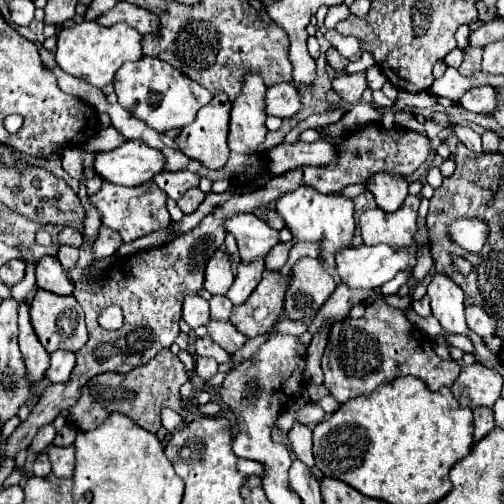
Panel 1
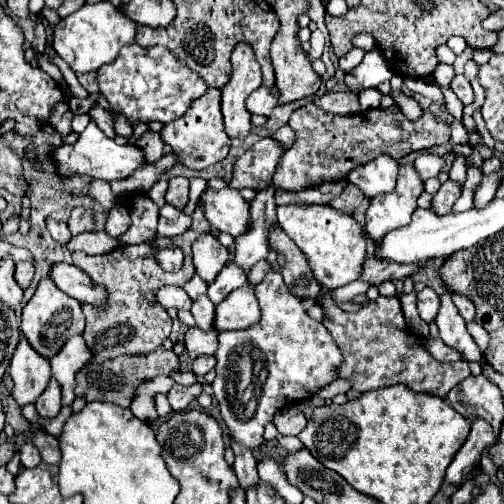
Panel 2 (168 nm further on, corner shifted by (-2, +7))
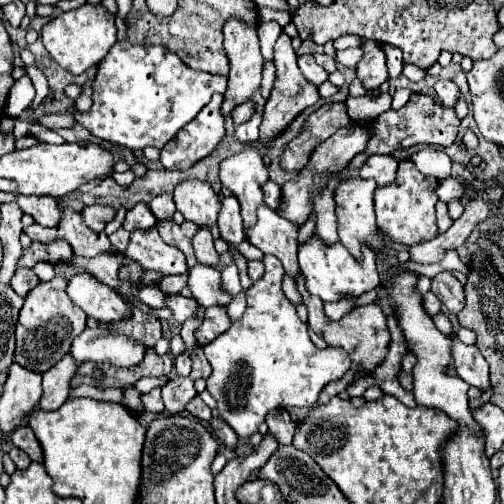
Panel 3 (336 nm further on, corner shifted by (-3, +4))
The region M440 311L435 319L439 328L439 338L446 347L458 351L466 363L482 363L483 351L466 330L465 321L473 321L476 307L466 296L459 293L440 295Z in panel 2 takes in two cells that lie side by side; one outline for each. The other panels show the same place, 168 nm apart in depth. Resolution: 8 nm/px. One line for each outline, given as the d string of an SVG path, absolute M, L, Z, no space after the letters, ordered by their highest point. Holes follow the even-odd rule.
M447 291L440 295L440 300L440 311L435 319L440 332L439 338L446 347L458 351L461 360L465 360L466 363L482 363L483 351L466 330L464 318L458 314L456 306L452 303L451 293Z
M451 293L451 299L454 306L457 308L458 314L464 318L465 321L473 321L476 307L466 296L459 293Z

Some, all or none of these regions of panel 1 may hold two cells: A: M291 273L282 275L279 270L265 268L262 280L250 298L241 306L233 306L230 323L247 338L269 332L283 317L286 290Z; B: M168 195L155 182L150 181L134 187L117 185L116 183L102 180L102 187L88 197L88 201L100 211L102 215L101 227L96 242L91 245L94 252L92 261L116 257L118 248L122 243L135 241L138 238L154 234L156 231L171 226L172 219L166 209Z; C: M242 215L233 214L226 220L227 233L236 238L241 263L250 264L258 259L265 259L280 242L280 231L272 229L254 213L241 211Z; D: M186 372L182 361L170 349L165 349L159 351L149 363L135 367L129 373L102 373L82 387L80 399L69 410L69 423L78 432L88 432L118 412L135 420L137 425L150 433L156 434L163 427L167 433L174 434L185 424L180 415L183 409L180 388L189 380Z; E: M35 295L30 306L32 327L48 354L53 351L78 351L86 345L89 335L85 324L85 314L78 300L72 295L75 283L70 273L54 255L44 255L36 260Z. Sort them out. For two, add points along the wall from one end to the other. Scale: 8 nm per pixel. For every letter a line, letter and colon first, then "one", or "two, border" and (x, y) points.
A: one
B: two, border (102, 226), (114, 230), (123, 242)
C: one
D: two, border (179, 414), (167, 407), (160, 414), (162, 426)
E: two, border (36, 288), (43, 288), (57, 294), (71, 295)

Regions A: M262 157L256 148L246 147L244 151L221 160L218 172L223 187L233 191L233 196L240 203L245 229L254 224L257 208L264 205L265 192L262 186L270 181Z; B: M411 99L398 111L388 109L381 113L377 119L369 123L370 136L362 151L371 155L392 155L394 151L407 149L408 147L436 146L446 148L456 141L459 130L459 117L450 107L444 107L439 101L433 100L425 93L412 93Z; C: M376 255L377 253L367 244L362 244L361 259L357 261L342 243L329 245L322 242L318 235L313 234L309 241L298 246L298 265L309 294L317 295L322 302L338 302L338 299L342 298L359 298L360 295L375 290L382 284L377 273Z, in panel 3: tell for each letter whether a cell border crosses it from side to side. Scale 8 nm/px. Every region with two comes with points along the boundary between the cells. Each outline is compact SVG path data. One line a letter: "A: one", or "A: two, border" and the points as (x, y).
A: one
B: one
C: one

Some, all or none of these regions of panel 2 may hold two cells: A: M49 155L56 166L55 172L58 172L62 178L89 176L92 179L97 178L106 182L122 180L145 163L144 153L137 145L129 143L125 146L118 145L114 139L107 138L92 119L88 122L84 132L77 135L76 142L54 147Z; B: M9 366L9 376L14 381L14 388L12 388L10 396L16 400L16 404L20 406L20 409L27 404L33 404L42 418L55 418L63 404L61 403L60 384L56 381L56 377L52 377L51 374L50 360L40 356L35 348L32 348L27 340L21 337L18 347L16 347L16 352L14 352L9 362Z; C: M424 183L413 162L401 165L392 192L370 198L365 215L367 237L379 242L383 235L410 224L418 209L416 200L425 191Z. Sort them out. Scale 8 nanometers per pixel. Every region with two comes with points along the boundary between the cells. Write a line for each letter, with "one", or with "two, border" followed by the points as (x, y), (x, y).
A: one
B: two, border (51, 376), (45, 388), (35, 400), (35, 404)
C: one

